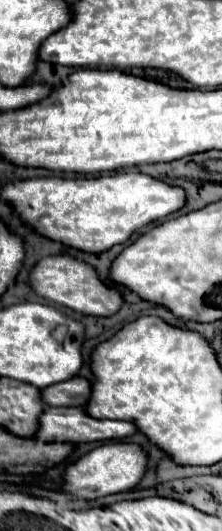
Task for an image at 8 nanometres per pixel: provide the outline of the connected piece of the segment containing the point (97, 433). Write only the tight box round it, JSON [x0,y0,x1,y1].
[37,407,137,443]

